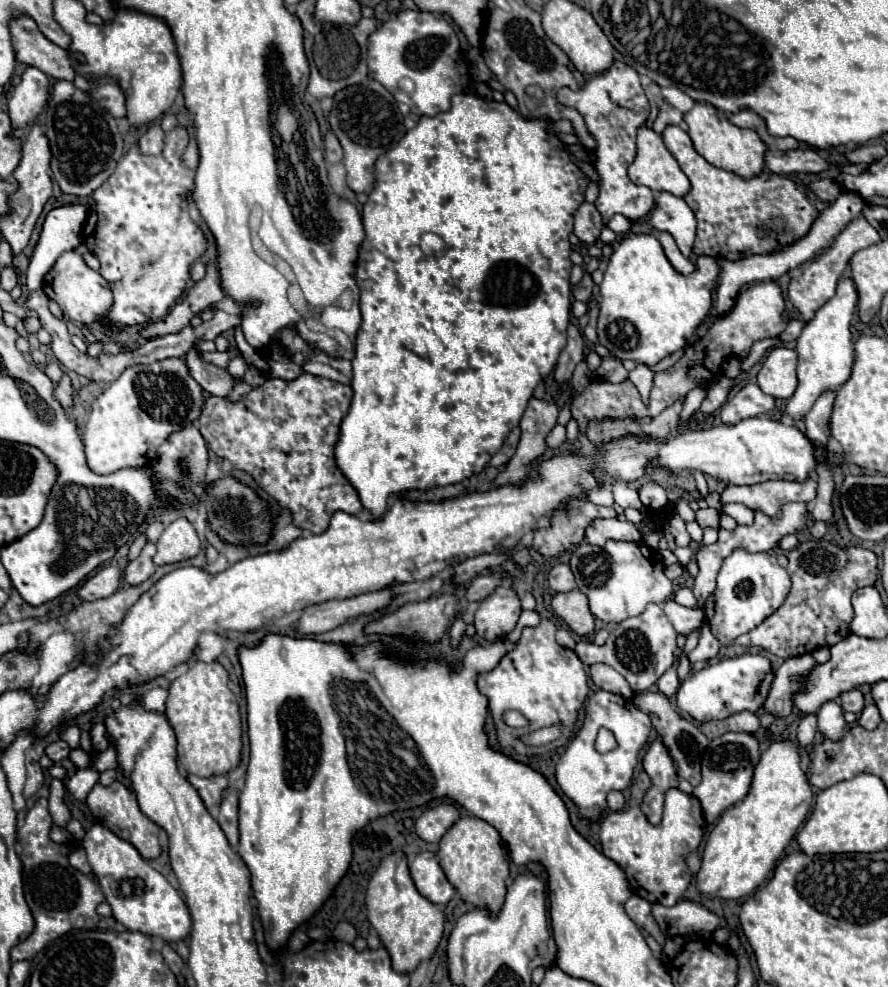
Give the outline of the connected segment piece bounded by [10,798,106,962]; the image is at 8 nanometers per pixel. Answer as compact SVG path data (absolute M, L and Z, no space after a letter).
M38 798L26 814L26 824L18 830L18 840L24 846L24 852L20 854L22 866L24 866L22 868L24 896L32 910L36 930L26 940L22 940L18 946L12 948L10 952L12 962L34 958L48 942L66 934L68 930L98 928L98 926L104 928L106 924L104 918L100 918L98 922L98 914L96 914L96 906L104 900L100 886L90 876L84 876L80 870L68 864L70 844L52 842L48 838L50 826L52 826L52 818L48 814L48 800Z

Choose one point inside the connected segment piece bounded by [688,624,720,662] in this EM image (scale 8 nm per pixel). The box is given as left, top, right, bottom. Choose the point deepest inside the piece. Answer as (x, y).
(708, 647)

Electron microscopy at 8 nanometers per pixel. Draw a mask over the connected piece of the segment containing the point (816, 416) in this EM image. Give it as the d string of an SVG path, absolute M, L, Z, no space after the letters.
M822 392L822 396L814 402L810 412L804 416L806 436L816 444L826 446L826 442L828 442L828 436L830 436L828 420L830 420L830 414L832 414L834 396L836 396L836 392Z

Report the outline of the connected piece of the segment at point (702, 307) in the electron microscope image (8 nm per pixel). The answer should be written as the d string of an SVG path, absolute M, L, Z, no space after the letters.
M634 234L620 242L608 260L602 284L599 285L600 316L598 316L598 340L620 360L636 360L646 366L654 366L658 360L682 350L694 336L698 324L704 320L712 306L712 290L716 284L718 266L714 258L700 256L696 270L684 276L672 268L662 252L660 242L650 234Z

